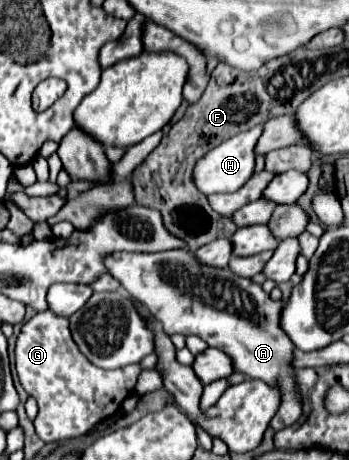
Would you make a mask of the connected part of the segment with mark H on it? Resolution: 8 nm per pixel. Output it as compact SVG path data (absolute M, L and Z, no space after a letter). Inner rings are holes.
M261 125L253 127L249 131L243 131L227 141L223 141L221 145L217 145L215 149L211 149L207 155L203 155L193 169L193 181L195 187L203 193L203 195L213 195L213 193L233 193L237 191L241 185L245 185L245 181L251 177L253 173L253 165L255 165L255 153L253 147L257 143L261 135Z

